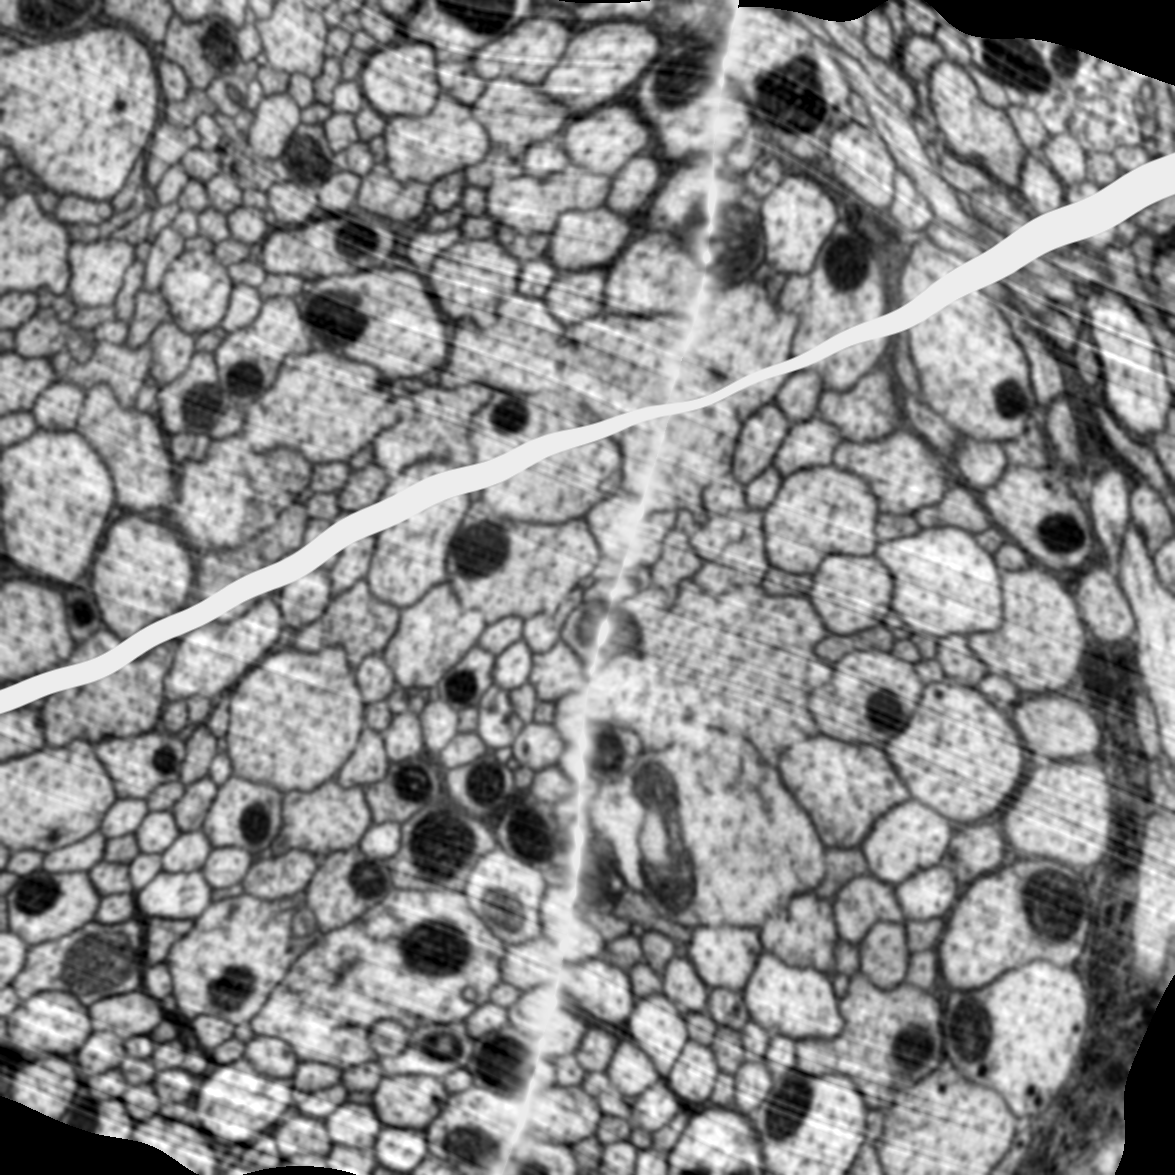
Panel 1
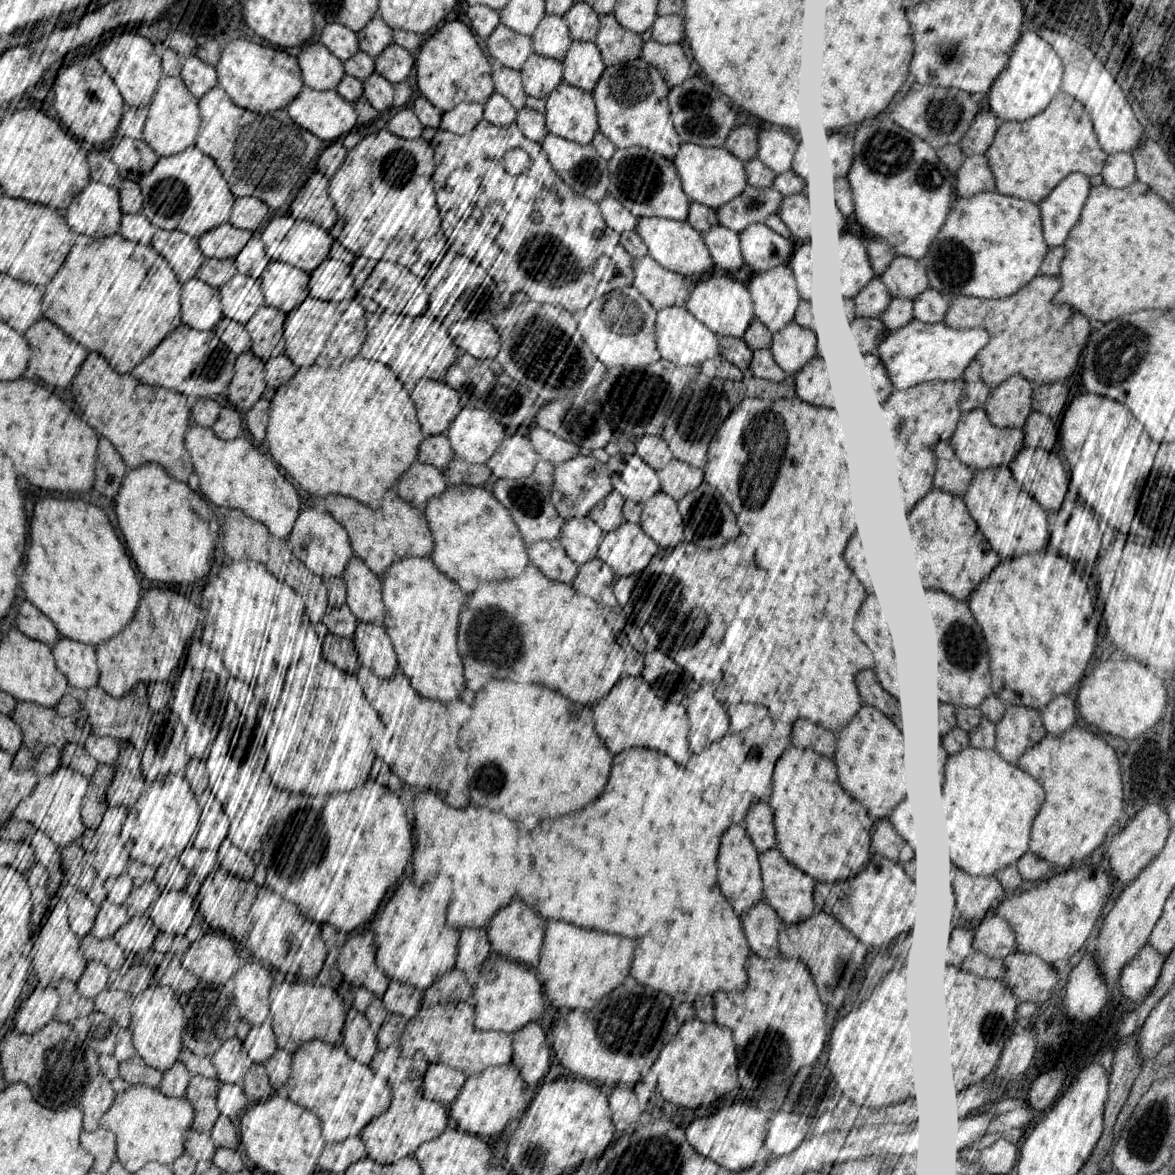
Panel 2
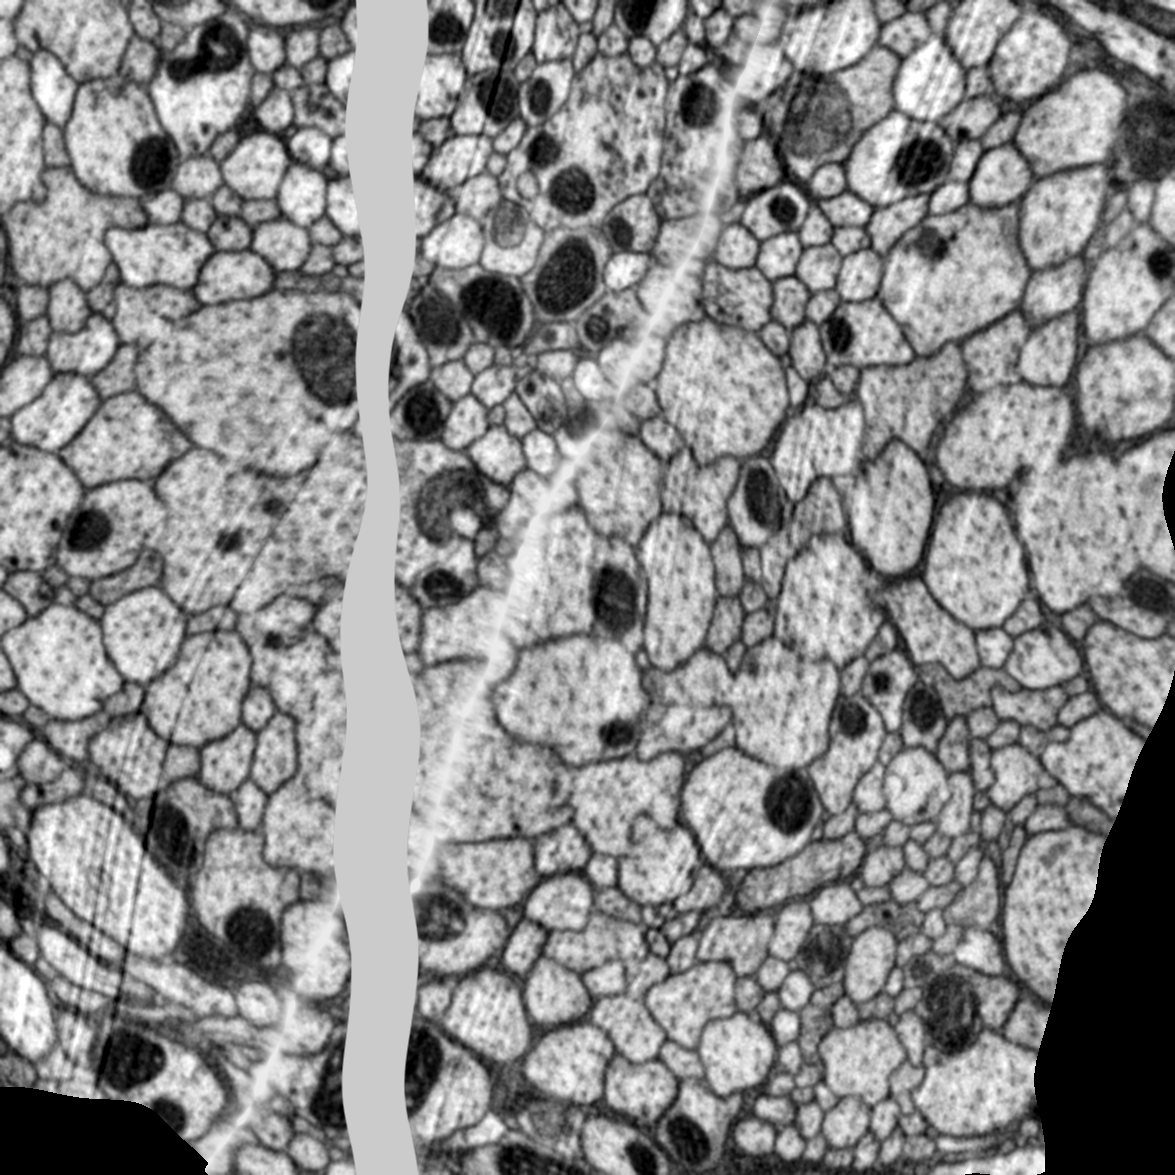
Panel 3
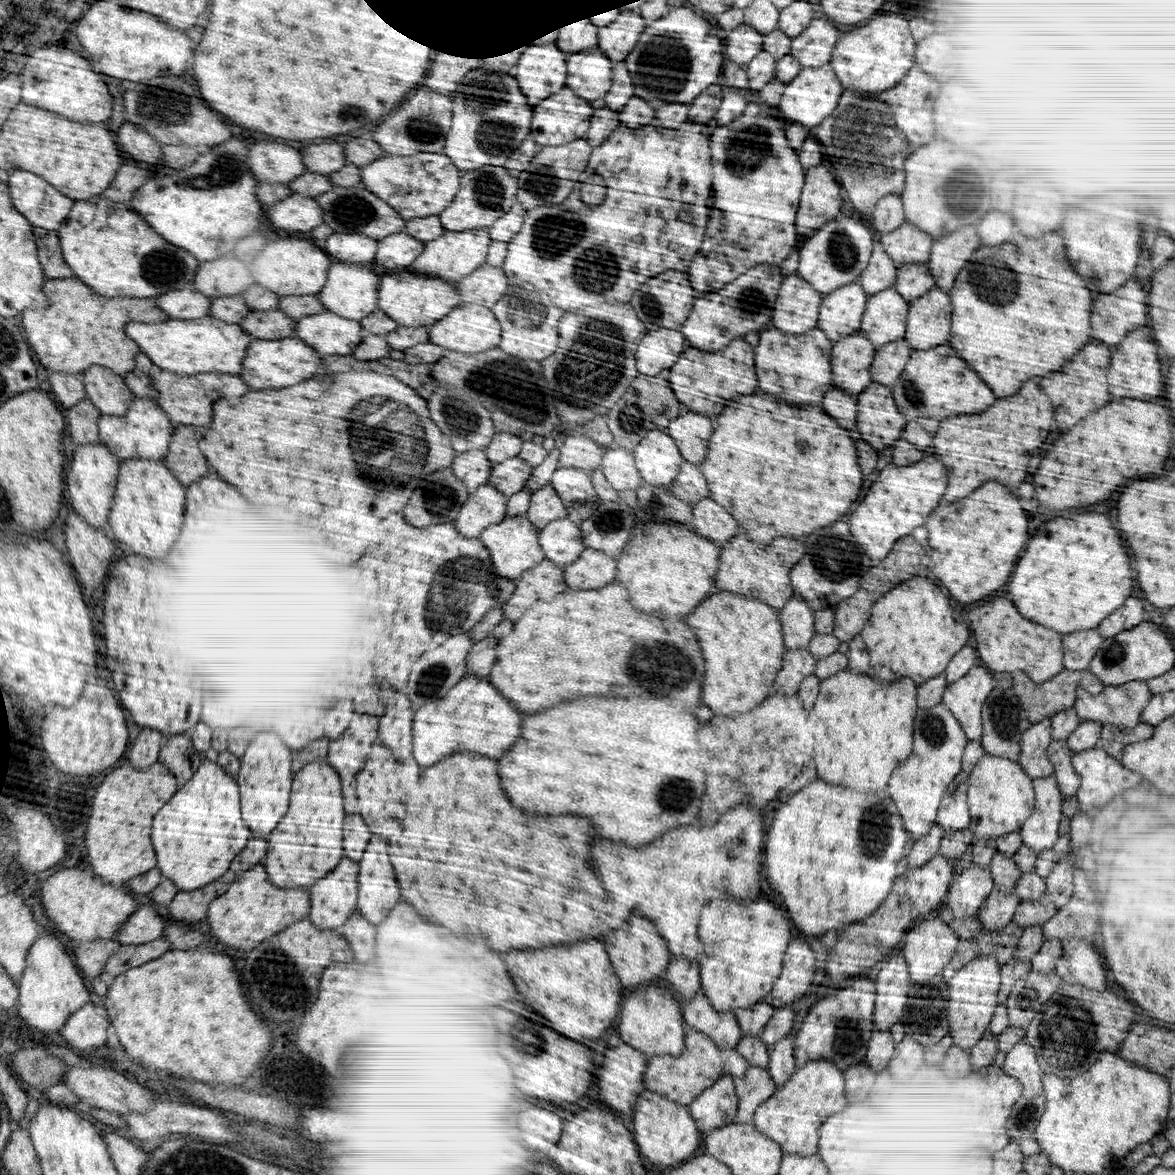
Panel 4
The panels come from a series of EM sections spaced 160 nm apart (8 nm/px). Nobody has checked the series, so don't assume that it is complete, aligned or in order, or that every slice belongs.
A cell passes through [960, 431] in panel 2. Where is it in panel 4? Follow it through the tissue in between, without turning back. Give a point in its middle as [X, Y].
[142, 434]

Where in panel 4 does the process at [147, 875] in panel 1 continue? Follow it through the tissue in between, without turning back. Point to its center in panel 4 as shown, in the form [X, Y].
[879, 273]

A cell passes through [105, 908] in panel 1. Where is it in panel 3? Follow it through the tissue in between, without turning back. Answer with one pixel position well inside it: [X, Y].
[827, 183]

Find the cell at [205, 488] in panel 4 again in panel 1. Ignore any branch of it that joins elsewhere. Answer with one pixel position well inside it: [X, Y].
[842, 784]

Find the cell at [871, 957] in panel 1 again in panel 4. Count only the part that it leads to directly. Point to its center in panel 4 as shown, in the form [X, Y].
[107, 392]

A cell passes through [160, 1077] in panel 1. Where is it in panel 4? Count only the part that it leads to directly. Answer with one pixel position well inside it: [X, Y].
[742, 44]

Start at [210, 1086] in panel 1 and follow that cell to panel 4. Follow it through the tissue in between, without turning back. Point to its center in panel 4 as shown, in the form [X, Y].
[676, 58]

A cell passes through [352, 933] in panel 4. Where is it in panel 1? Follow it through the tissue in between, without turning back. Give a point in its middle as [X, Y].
[801, 397]

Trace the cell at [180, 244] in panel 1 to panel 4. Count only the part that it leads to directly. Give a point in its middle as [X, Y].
[1040, 829]

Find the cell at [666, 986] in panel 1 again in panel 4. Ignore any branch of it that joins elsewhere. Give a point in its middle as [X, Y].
[331, 334]

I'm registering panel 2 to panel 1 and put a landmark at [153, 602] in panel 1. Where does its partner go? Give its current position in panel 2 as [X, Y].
[172, 500]

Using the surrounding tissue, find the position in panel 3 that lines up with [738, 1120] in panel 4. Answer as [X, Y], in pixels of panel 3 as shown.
[623, 998]

